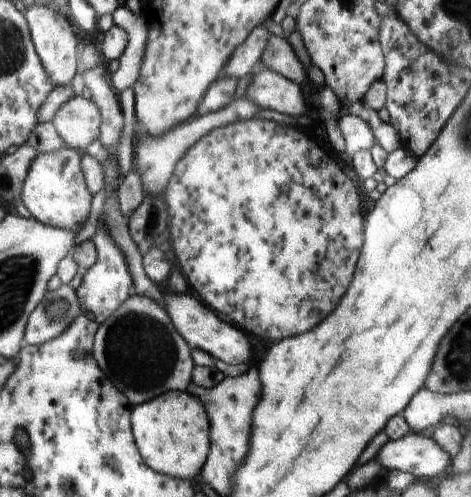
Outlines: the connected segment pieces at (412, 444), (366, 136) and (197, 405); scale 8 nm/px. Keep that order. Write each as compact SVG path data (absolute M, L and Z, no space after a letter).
M415 434L387 442L379 448L375 458L385 470L409 472L415 478L433 478L443 470L447 472L451 466L449 454L445 454L433 438L421 438Z
M343 112L337 118L337 128L341 130L341 136L345 140L345 156L353 156L355 152L365 152L375 144L373 130L369 128L369 124L365 124L365 120L357 116Z
M187 390L165 392L145 404L133 406L131 426L135 444L141 448L141 458L151 470L179 480L189 480L199 474L209 450L209 424L199 398Z

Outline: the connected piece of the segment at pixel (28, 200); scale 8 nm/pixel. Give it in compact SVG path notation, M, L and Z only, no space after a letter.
M65 148L51 154L41 154L31 166L31 172L27 176L27 182L23 186L23 198L19 200L35 220L77 234L87 220L89 206L91 206L93 194L89 192L89 186L85 182L83 170L81 170L81 152Z

